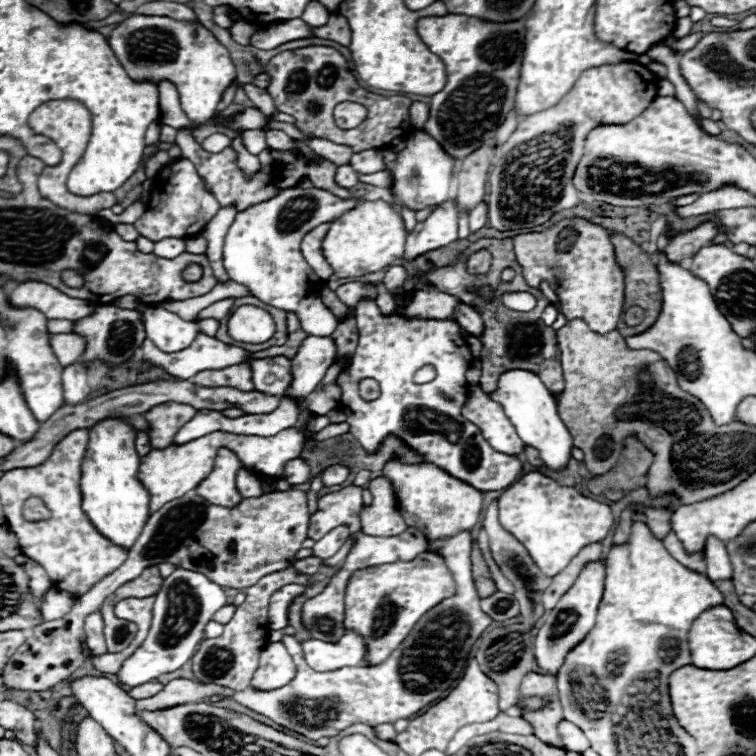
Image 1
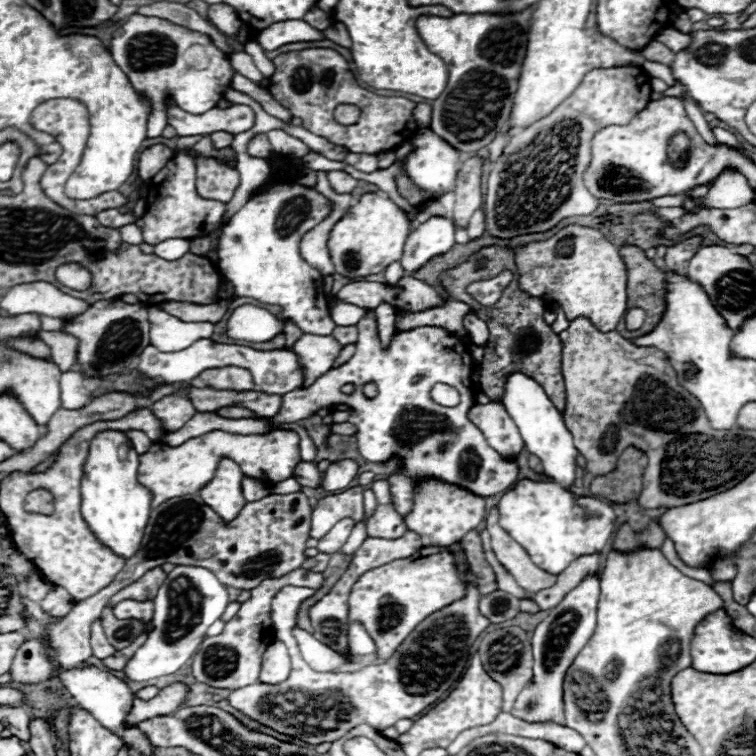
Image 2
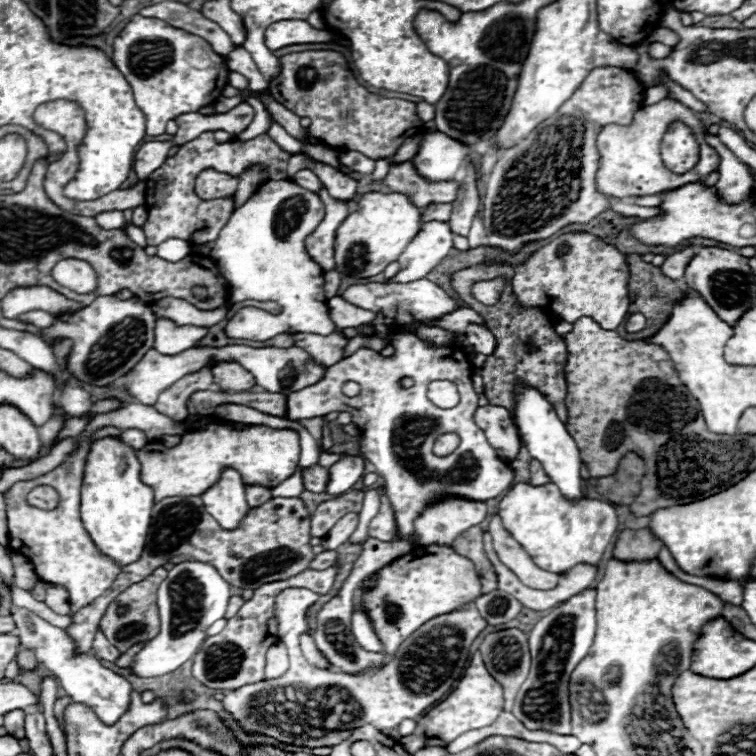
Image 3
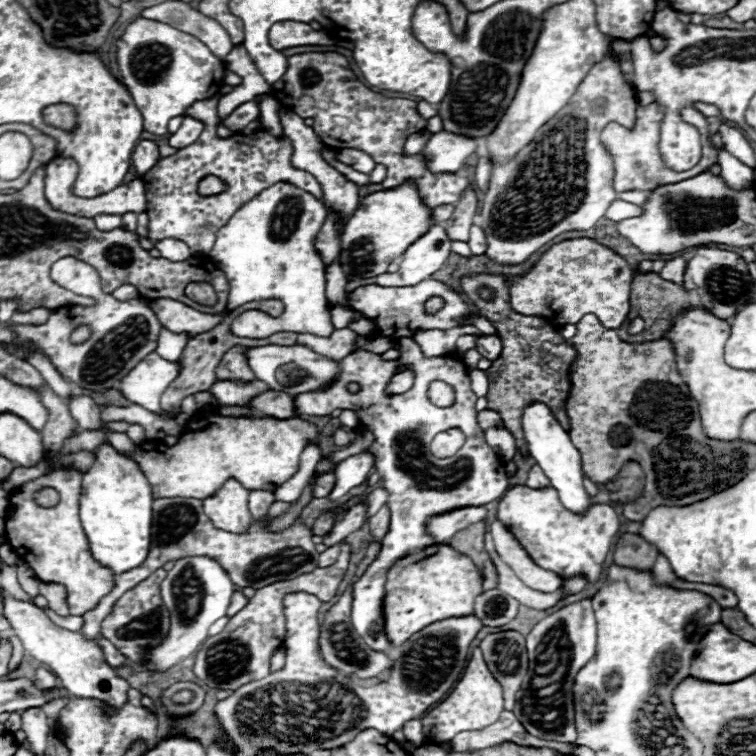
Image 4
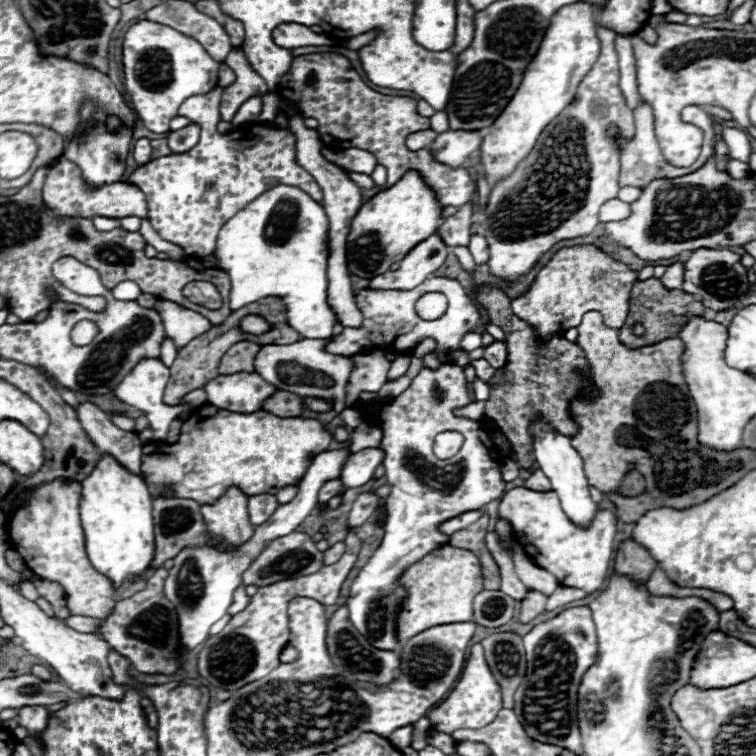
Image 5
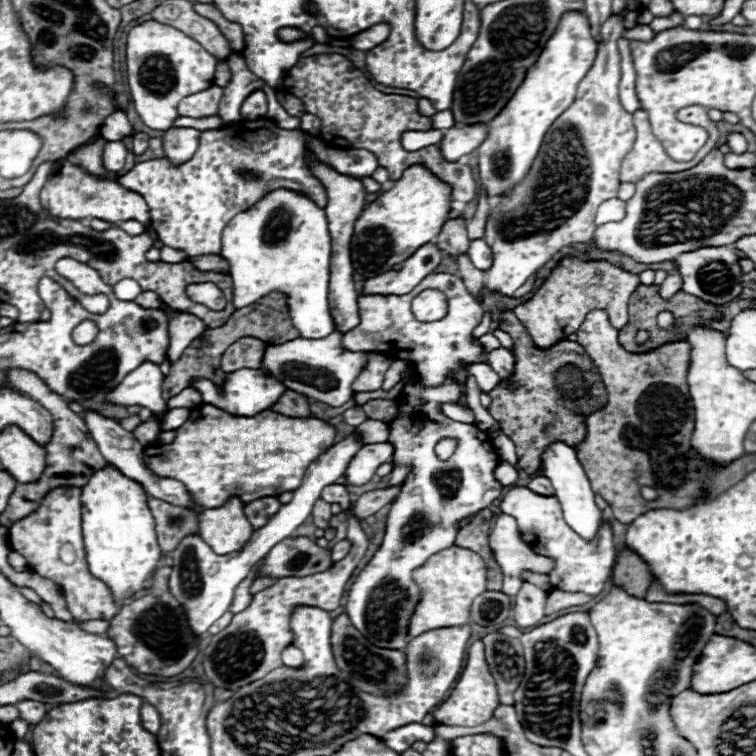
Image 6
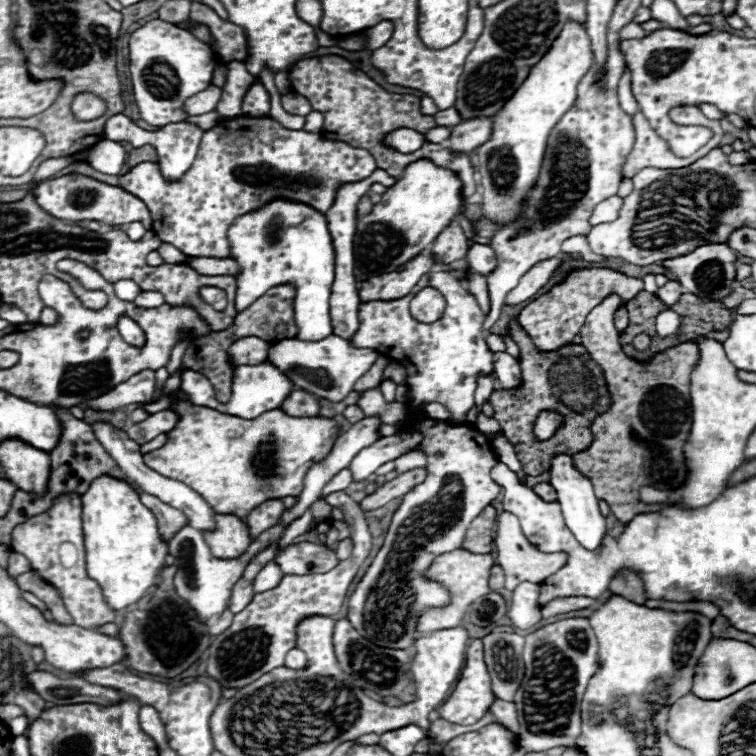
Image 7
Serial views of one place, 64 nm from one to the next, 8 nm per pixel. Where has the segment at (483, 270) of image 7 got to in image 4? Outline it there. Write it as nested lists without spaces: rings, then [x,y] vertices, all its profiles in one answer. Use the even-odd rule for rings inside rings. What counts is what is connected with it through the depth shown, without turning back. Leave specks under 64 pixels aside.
[[[472,226],[472,228],[470,228],[468,246],[470,246],[472,254],[476,254],[476,256],[486,254],[486,236],[484,236],[484,232],[482,232],[480,226]]]

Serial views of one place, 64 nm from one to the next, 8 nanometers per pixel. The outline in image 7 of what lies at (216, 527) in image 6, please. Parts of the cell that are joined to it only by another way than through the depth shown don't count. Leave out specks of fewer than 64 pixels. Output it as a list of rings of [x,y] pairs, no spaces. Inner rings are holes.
[[[216,514],[216,530],[204,532],[204,540],[216,558],[240,558],[248,550],[250,532],[236,516]]]

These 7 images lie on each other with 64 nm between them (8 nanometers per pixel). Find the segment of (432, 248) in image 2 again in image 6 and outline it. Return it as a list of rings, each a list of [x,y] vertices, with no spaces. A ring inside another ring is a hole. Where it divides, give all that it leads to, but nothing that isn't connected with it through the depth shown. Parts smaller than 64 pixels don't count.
[[[424,244],[412,258],[402,264],[402,270],[370,278],[362,286],[362,294],[408,294],[422,282],[442,260],[442,252],[434,244]]]

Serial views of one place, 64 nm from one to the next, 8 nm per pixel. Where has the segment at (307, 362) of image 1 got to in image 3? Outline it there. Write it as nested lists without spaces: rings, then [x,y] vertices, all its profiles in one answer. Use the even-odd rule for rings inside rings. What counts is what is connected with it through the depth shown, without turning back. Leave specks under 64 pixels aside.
[[[298,332],[294,334],[294,346],[304,348],[316,362],[322,362],[324,366],[332,366],[344,356],[348,340],[340,332],[332,332],[330,336],[318,336],[318,334],[306,334]]]

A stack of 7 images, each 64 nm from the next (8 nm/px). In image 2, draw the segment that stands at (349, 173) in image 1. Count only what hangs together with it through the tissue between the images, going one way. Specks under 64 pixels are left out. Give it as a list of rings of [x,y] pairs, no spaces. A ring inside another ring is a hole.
[[[330,170],[330,172],[326,172],[326,174],[328,174],[328,182],[330,182],[332,190],[338,192],[338,194],[352,194],[352,190],[354,190],[356,184],[358,184],[356,178],[352,178],[350,174],[340,172],[340,170]]]

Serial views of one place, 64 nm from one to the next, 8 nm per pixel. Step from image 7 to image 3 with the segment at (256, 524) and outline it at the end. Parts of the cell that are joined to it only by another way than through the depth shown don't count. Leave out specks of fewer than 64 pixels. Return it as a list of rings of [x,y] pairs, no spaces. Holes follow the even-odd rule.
[[[246,486],[246,500],[248,506],[262,506],[264,502],[272,500],[272,492],[262,486]]]

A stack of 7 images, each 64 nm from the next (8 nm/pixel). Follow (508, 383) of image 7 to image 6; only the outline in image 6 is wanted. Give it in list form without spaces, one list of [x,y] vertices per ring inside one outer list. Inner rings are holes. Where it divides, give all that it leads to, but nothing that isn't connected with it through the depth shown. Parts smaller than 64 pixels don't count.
[[[498,348],[488,352],[488,362],[492,366],[492,370],[504,380],[510,378],[514,374],[514,356],[512,352],[508,352],[506,348]]]

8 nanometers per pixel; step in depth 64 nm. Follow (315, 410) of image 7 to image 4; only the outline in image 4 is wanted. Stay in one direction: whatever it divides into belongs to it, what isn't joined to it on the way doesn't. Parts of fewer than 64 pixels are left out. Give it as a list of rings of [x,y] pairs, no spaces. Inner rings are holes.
[[[274,390],[254,398],[252,400],[252,408],[258,414],[274,416],[274,418],[294,418],[296,416],[294,396],[290,396],[290,394],[276,394]]]

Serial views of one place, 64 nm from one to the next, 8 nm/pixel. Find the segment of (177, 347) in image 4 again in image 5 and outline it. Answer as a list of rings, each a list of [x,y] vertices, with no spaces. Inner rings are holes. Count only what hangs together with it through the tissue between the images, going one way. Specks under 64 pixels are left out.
[[[166,338],[166,340],[164,340],[164,344],[162,344],[160,360],[170,368],[170,366],[172,366],[172,362],[174,362],[174,358],[176,358],[176,348],[174,348],[172,340],[170,340],[170,338]]]

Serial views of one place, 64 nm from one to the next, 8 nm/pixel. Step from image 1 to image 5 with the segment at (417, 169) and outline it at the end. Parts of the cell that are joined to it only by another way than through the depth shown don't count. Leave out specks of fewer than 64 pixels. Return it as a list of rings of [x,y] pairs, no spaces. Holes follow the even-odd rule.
[[[448,130],[442,132],[430,150],[434,158],[448,166],[462,166],[462,162],[478,150],[482,144],[482,134],[478,130]]]

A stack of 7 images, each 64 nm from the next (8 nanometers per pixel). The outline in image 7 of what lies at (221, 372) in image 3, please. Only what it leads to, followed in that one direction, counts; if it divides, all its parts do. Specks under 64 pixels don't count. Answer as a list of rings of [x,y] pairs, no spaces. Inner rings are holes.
[[[242,338],[230,348],[230,356],[236,362],[236,366],[260,364],[268,358],[270,346],[272,346],[272,342],[264,342],[260,338]]]

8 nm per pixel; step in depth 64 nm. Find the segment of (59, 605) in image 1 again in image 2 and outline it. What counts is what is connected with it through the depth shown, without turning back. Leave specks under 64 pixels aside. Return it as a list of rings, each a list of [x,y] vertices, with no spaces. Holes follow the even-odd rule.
[[[52,586],[52,590],[44,598],[44,610],[52,616],[66,616],[72,610],[72,598],[66,590],[60,590],[58,586]]]

